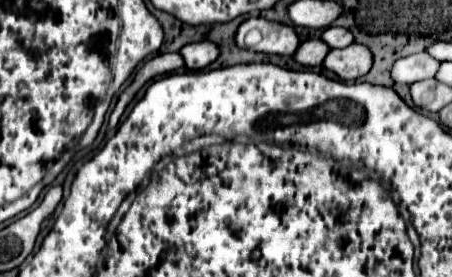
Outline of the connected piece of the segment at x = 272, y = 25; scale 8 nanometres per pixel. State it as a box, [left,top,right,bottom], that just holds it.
[235,18,299,56]

